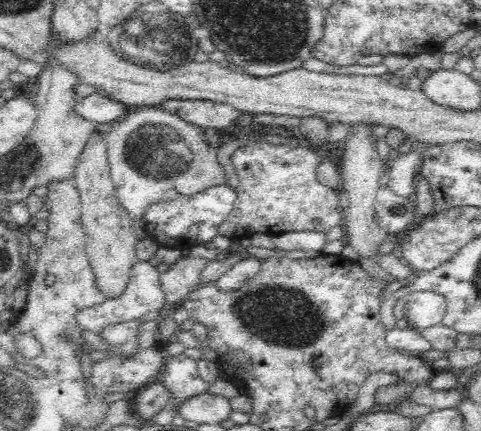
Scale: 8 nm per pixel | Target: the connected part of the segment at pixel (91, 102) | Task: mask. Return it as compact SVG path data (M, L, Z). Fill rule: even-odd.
M96 92L86 96L86 98L79 99L74 109L84 119L88 119L95 124L104 124L104 122L112 122L118 117L124 116L130 108Z

